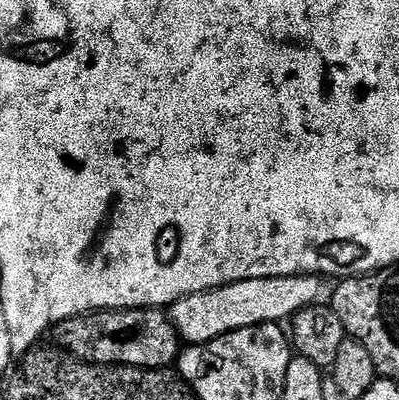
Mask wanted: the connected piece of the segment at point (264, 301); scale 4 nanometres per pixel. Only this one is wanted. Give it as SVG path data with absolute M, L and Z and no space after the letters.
M313 274L260 277L258 280L238 281L232 285L220 286L218 289L192 293L173 303L170 310L172 325L176 327L176 333L185 343L199 344L243 327L254 327L266 322L282 322L306 306L315 305L321 299L321 282L321 277Z

